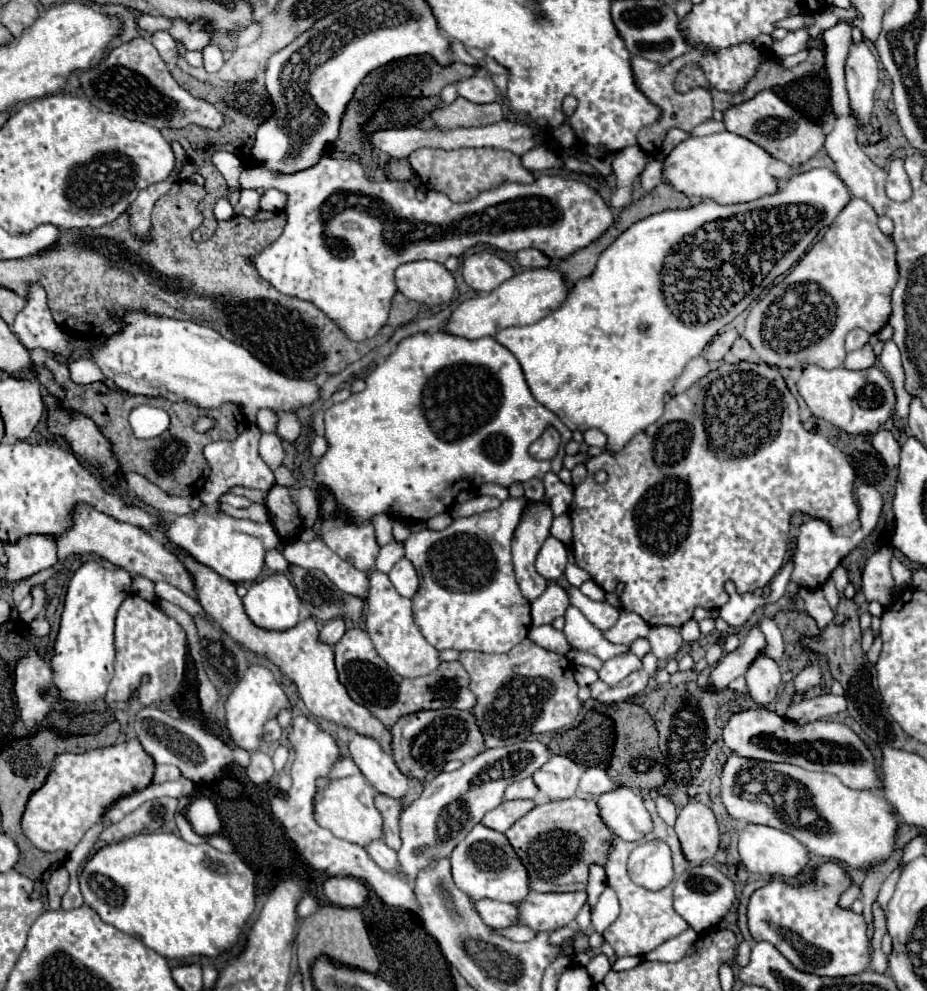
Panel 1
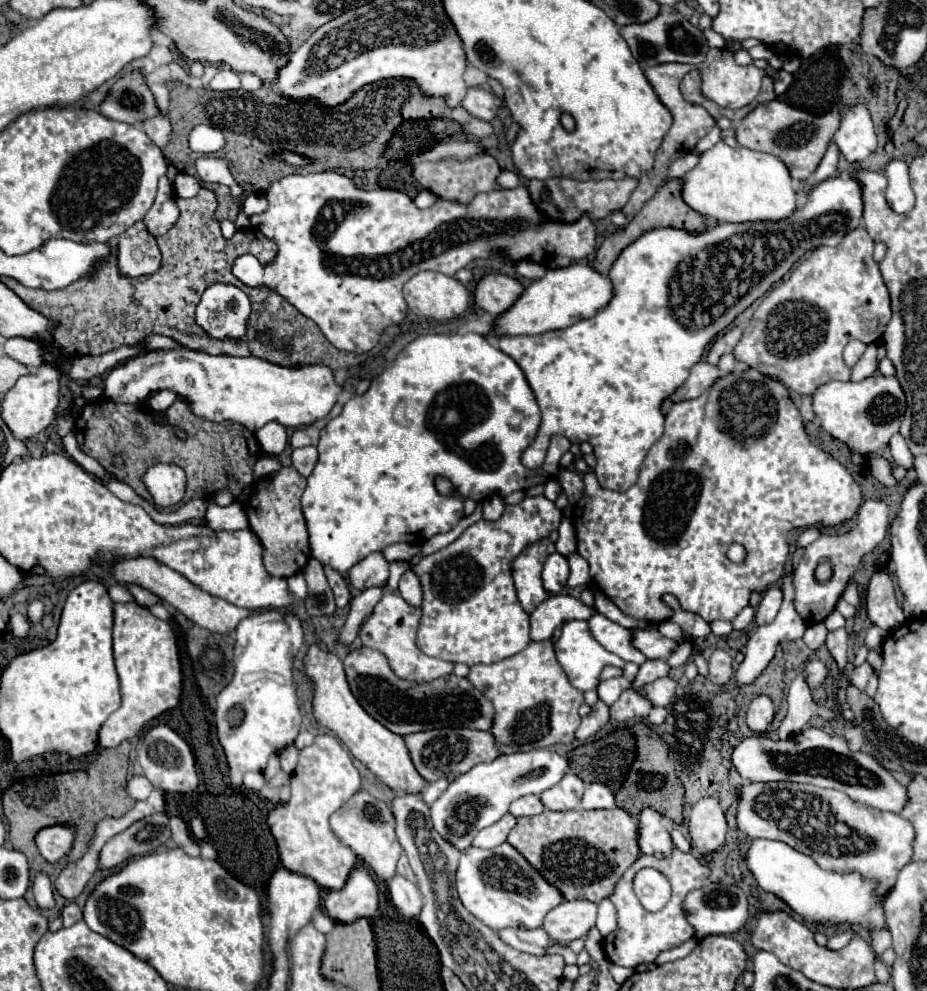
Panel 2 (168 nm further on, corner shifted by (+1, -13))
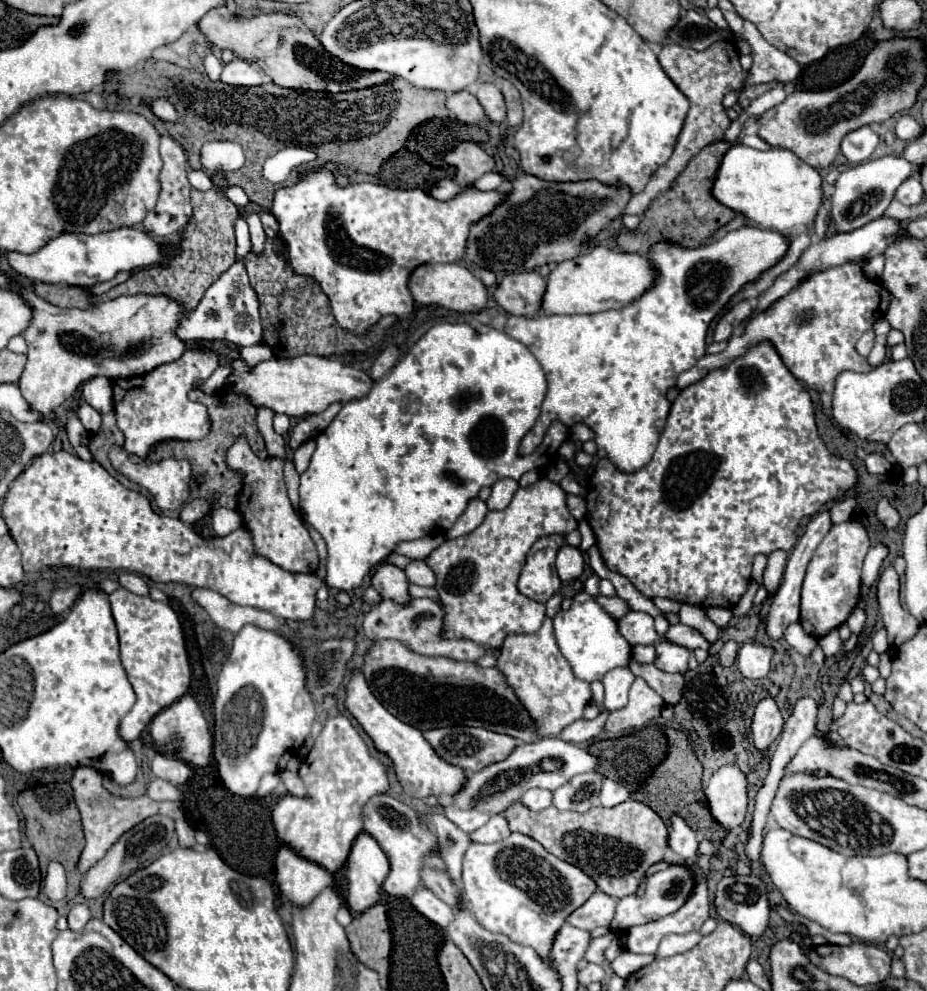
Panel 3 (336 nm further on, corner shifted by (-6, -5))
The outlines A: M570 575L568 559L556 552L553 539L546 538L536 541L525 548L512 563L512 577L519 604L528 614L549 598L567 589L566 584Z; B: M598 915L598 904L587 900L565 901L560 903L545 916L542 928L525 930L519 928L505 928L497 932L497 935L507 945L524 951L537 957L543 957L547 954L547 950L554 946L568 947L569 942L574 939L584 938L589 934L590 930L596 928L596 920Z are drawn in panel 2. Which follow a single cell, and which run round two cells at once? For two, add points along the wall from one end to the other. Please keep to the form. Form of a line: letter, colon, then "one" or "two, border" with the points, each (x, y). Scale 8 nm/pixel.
A: two, border (556, 552), (553, 552), (545, 559), (541, 569), (542, 586), (550, 594)
B: two, border (542, 927), (552, 938), (568, 942)

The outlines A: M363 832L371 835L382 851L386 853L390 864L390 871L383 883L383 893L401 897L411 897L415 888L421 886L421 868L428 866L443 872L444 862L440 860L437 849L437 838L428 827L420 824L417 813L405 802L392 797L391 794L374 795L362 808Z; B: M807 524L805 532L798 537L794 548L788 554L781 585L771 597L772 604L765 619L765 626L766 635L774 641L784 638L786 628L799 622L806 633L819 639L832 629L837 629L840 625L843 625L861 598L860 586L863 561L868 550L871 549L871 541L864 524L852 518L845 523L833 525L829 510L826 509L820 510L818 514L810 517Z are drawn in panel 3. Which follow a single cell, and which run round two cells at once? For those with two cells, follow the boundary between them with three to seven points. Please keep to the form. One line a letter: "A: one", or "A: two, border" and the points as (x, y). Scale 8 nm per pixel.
A: one
B: two, border (833, 525), (817, 544), (813, 555), (807, 562), (800, 587), (800, 621)

